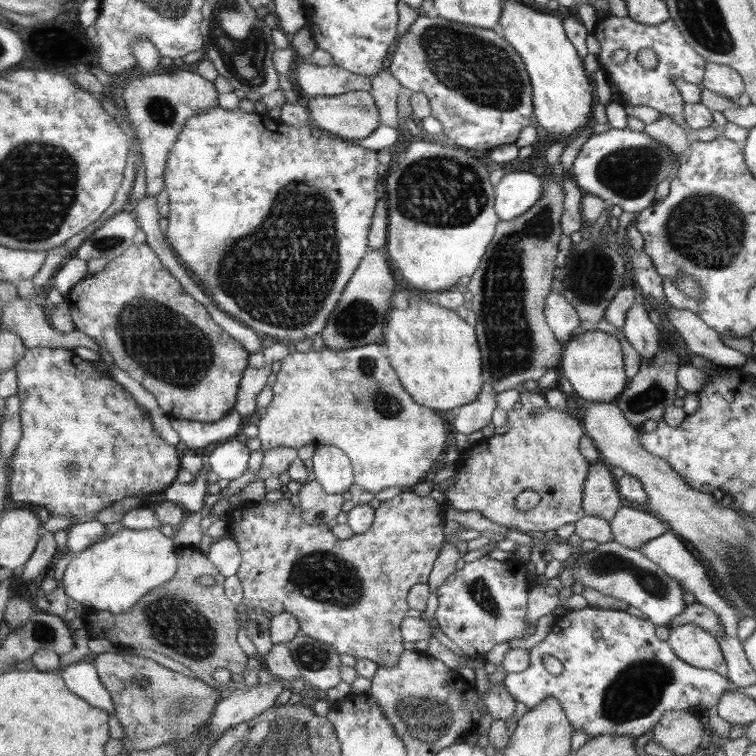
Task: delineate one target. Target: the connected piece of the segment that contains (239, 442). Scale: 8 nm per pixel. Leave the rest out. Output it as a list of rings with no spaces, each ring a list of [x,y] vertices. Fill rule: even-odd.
[[[231,438],[212,450],[208,456],[208,464],[220,479],[231,481],[249,470],[250,453],[245,438]]]

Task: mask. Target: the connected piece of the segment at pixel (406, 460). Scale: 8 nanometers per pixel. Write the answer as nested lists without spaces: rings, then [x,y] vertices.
[[[378,343],[366,344],[344,351],[330,349],[315,352],[290,353],[281,360],[277,379],[273,384],[273,397],[262,412],[257,425],[261,450],[272,450],[279,446],[300,448],[308,443],[335,446],[343,450],[351,460],[354,482],[368,492],[380,492],[384,488],[400,486],[411,488],[426,475],[446,449],[448,429],[439,412],[414,402],[392,368],[383,347]]]

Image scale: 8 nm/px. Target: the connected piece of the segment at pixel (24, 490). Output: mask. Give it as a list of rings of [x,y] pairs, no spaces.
[[[37,347],[30,348],[14,366],[18,377],[17,397],[21,402],[21,439],[15,448],[14,454],[7,460],[9,464],[8,498],[11,504],[28,506],[37,510],[41,506],[48,509],[51,514],[59,514],[71,518],[74,523],[97,520],[97,514],[105,510],[107,506],[122,500],[123,498],[143,498],[152,493],[163,492],[175,481],[178,471],[181,469],[175,442],[161,439],[154,430],[154,423],[150,415],[144,410],[137,400],[118,381],[105,377],[99,370],[94,368],[91,361],[76,358],[70,349]]]

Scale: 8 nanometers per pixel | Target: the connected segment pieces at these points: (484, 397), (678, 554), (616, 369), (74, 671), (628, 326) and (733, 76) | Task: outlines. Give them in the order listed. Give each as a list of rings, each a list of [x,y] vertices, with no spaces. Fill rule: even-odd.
[[[483,381],[481,391],[477,394],[474,402],[458,407],[451,427],[460,434],[472,434],[482,430],[491,423],[491,418],[496,404],[496,389],[486,381]]]
[[[665,532],[662,536],[657,536],[656,538],[648,541],[648,543],[640,546],[640,552],[643,556],[646,556],[651,562],[654,562],[660,569],[664,570],[666,575],[670,578],[676,580],[680,588],[684,593],[694,594],[697,603],[701,606],[712,610],[717,617],[720,617],[719,620],[722,621],[722,627],[725,631],[725,634],[728,636],[736,637],[738,634],[738,622],[742,619],[742,615],[732,608],[728,602],[712,586],[710,578],[706,574],[704,566],[694,558],[692,552],[680,542],[680,538],[674,533]]]
[[[599,329],[578,332],[565,343],[557,370],[568,378],[580,398],[593,403],[615,401],[628,384],[620,342],[612,333]]]
[[[84,659],[78,663],[72,663],[65,666],[60,675],[65,681],[65,686],[72,693],[96,708],[101,708],[109,714],[115,714],[113,700],[106,688],[102,686],[92,662]]]
[[[634,303],[626,312],[621,328],[641,359],[653,361],[660,347],[660,332],[648,317],[649,312],[639,303]]]
[[[706,63],[703,83],[700,86],[734,102],[745,93],[744,82],[738,72],[722,64]]]

